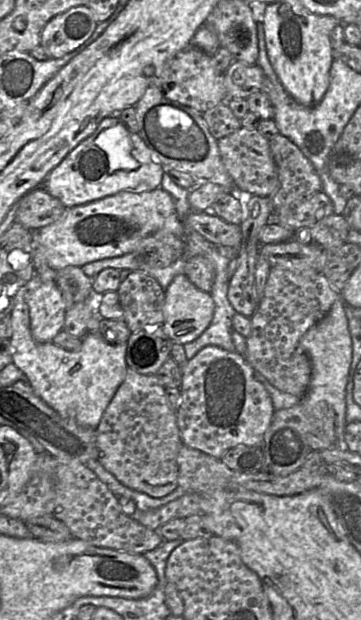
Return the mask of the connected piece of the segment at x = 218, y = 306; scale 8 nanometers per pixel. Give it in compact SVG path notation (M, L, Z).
M228 267L225 275L215 269L215 278L210 294L214 300L215 310L208 328L194 341L184 344L186 357L192 359L202 348L206 346L218 346L226 351L235 352L232 341L232 319L236 311L228 299L229 277Z

